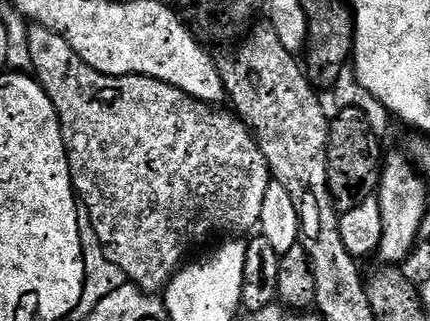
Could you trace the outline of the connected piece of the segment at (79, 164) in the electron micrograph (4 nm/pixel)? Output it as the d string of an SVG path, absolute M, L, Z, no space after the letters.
M32 25L27 35L31 70L45 88L49 100L53 100L63 129L63 139L67 145L67 159L71 169L71 183L75 185L78 201L88 210L89 220L92 222L93 231L97 234L97 240L103 246L104 255L121 268L128 283L135 283L140 289L148 292L162 291L184 265L188 257L187 245L190 242L199 242L210 234L227 233L227 236L243 236L246 230L254 231L258 227L261 220L261 206L265 204L265 192L273 179L265 156L259 150L259 143L255 141L247 125L234 113L222 114L214 105L198 102L196 98L189 97L176 86L170 86L156 78L146 78L140 74L118 78L97 72L89 64L85 64L81 56L77 56L77 52L67 43L65 36L44 26Z

